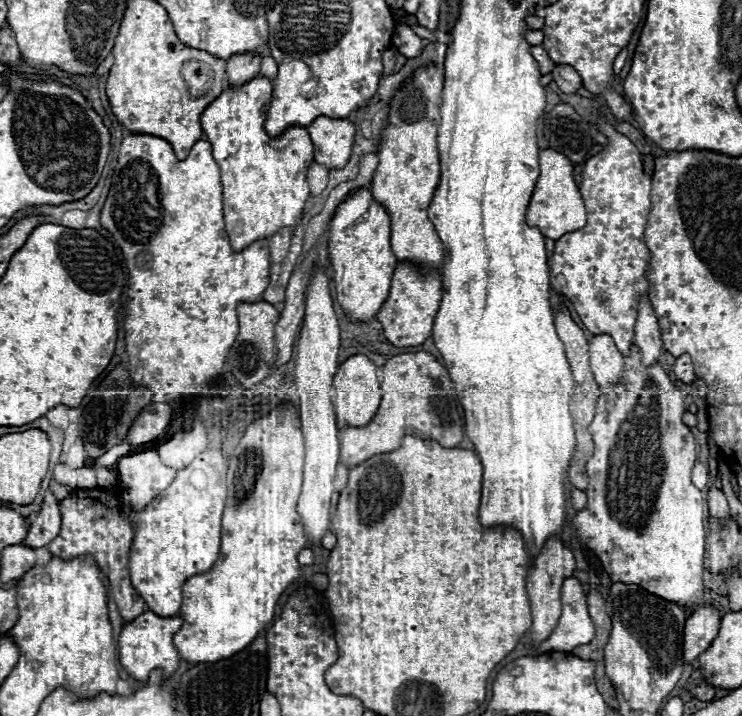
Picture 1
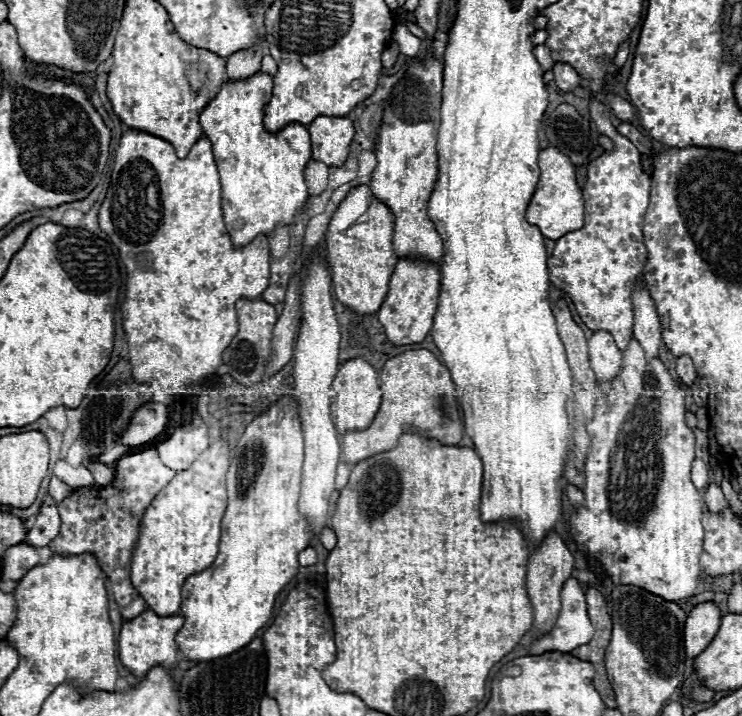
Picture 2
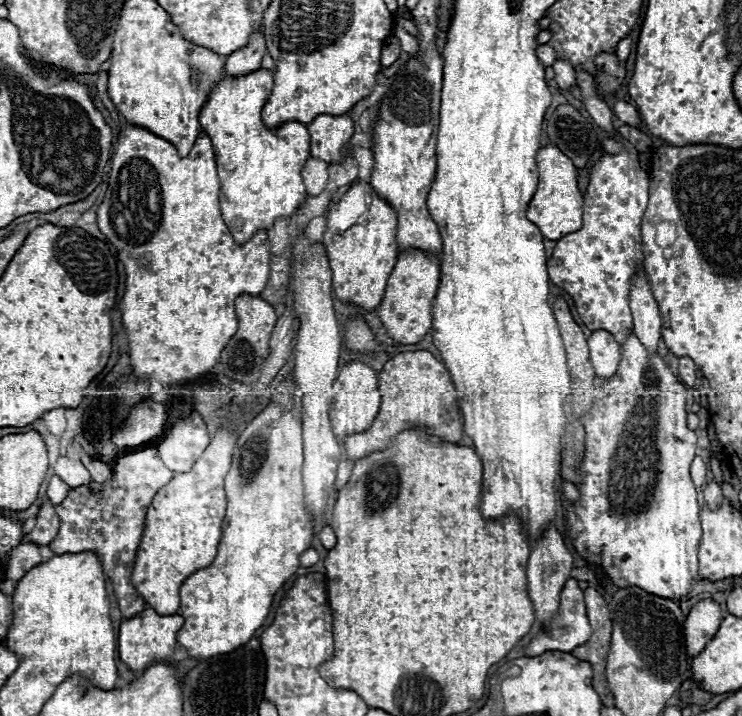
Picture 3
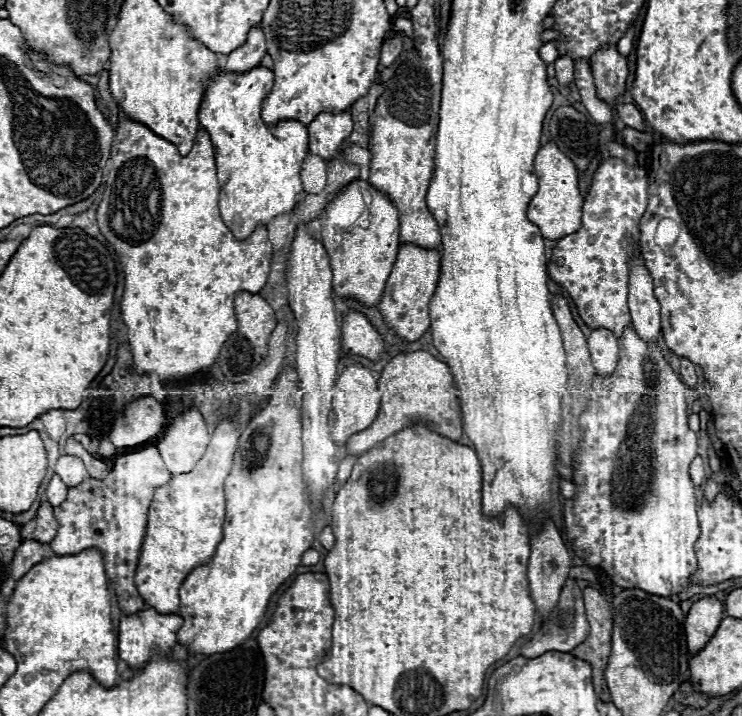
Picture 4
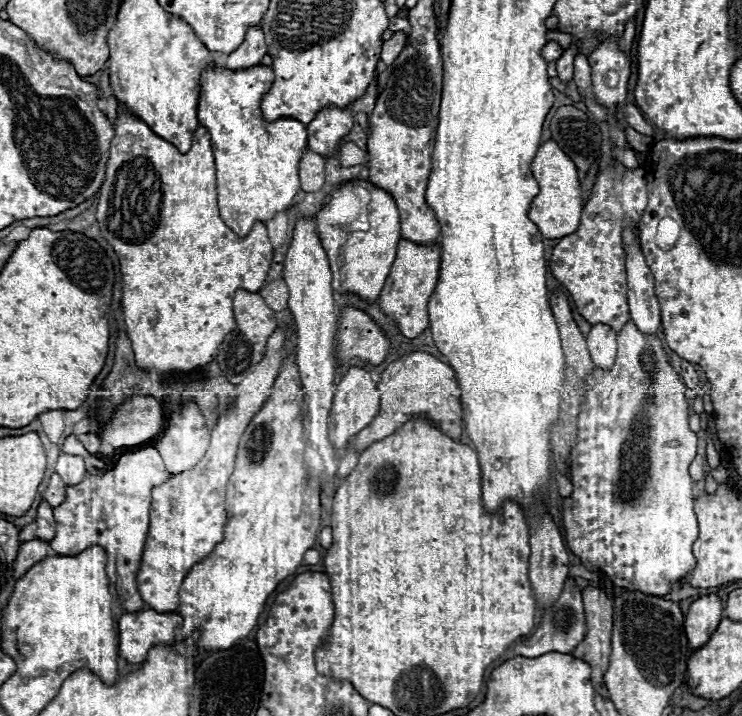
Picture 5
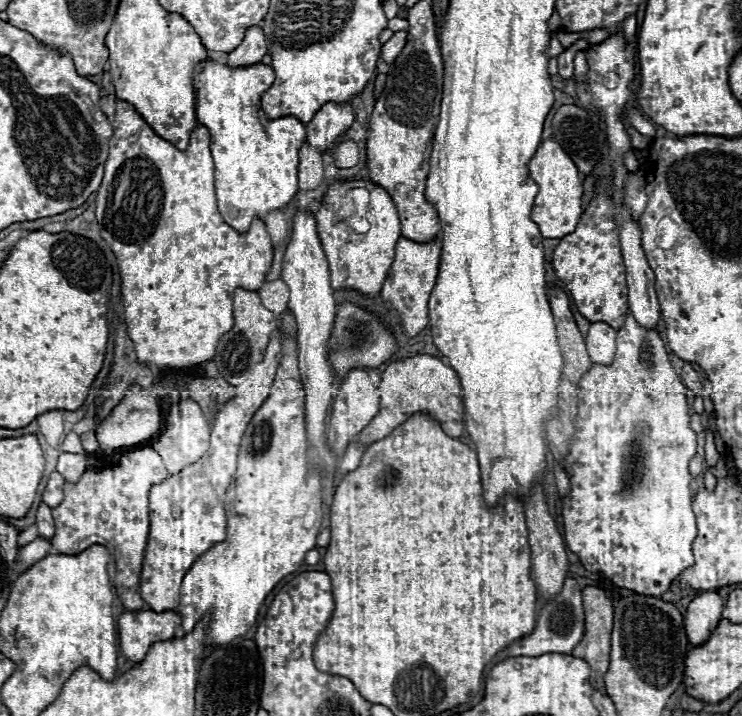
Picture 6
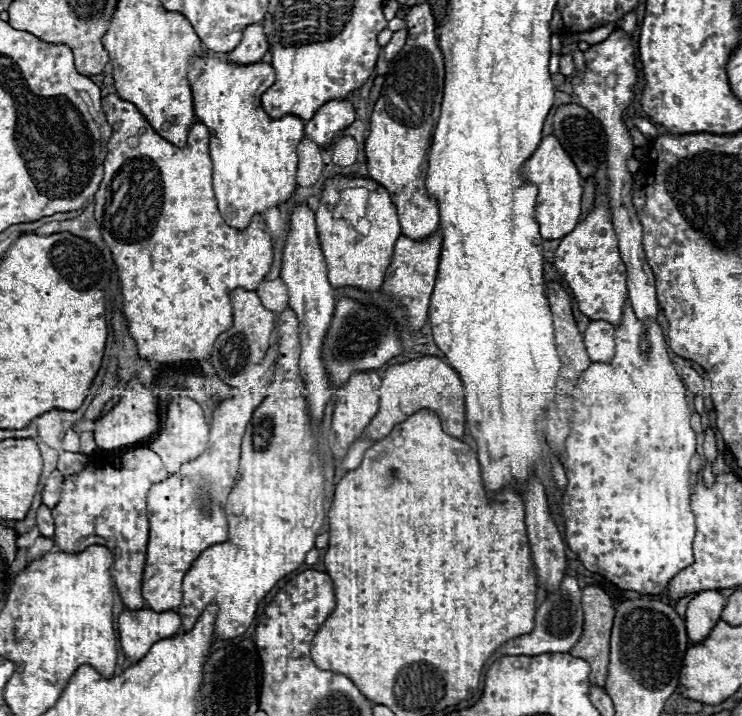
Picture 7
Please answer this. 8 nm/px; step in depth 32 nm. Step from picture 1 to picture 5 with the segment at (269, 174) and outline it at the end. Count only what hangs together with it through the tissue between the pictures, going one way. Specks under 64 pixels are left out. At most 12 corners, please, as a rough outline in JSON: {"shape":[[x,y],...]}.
{"shape":[[212,66],[198,122],[238,236],[288,210],[306,126],[264,120],[270,66]]}

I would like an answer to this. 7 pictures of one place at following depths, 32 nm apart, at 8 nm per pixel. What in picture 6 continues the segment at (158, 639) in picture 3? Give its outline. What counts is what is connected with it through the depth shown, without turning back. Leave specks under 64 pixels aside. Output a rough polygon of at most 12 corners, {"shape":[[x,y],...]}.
{"shape":[[124,612],[118,618],[120,650],[142,662],[154,642],[172,640],[176,612]]}

